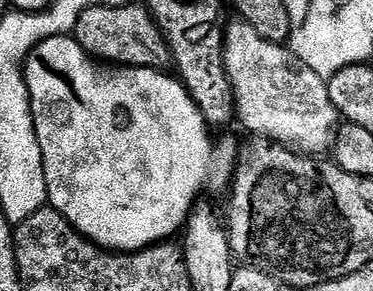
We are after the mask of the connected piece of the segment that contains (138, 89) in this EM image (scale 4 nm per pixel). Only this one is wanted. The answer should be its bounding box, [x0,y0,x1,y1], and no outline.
[24,36,238,252]

